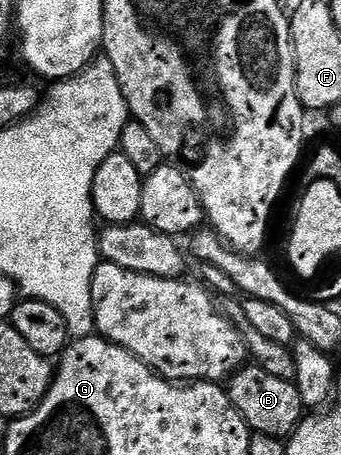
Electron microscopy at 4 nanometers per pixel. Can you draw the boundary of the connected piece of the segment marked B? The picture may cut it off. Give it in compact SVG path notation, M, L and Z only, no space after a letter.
M254 362L232 371L226 381L225 391L241 418L245 418L252 433L260 432L280 438L290 437L305 415L302 396L294 380L276 378L275 375L261 370Z

